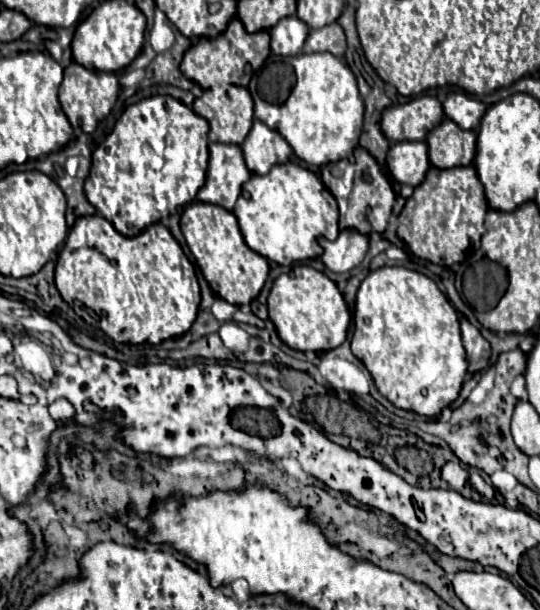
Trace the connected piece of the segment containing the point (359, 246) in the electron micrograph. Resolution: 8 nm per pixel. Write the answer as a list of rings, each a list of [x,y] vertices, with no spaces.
[[[341,230],[337,240],[325,242],[323,248],[323,264],[331,272],[347,272],[363,262],[369,248],[369,240],[357,230]]]

